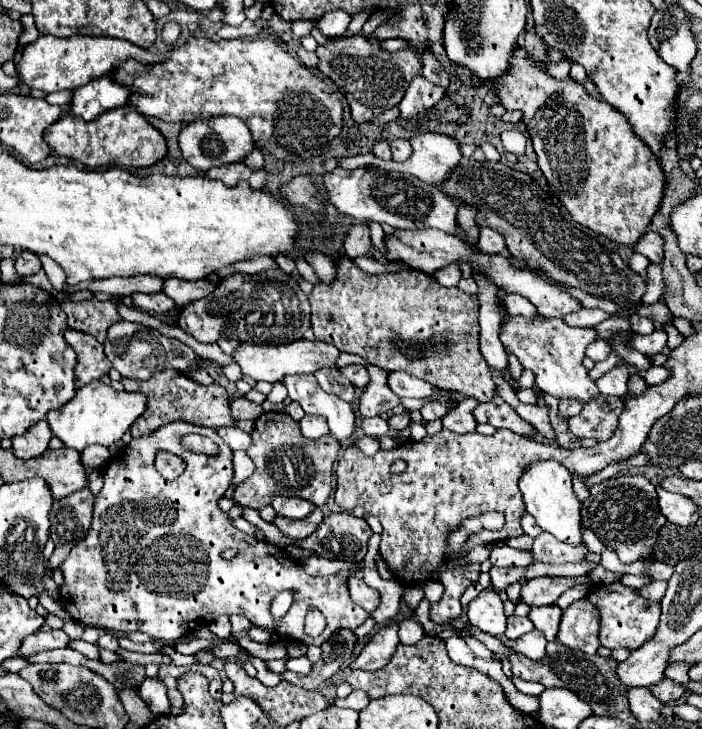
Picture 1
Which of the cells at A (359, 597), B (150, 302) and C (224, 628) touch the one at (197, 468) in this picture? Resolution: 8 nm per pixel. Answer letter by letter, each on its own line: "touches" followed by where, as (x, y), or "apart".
A: touches (352, 599)
B: apart
C: touches (217, 617)

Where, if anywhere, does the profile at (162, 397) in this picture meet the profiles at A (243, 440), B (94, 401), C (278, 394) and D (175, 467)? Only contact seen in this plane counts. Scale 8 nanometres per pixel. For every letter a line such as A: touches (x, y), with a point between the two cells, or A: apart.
A: touches (225, 425)
B: touches (145, 404)
C: apart
D: apart

